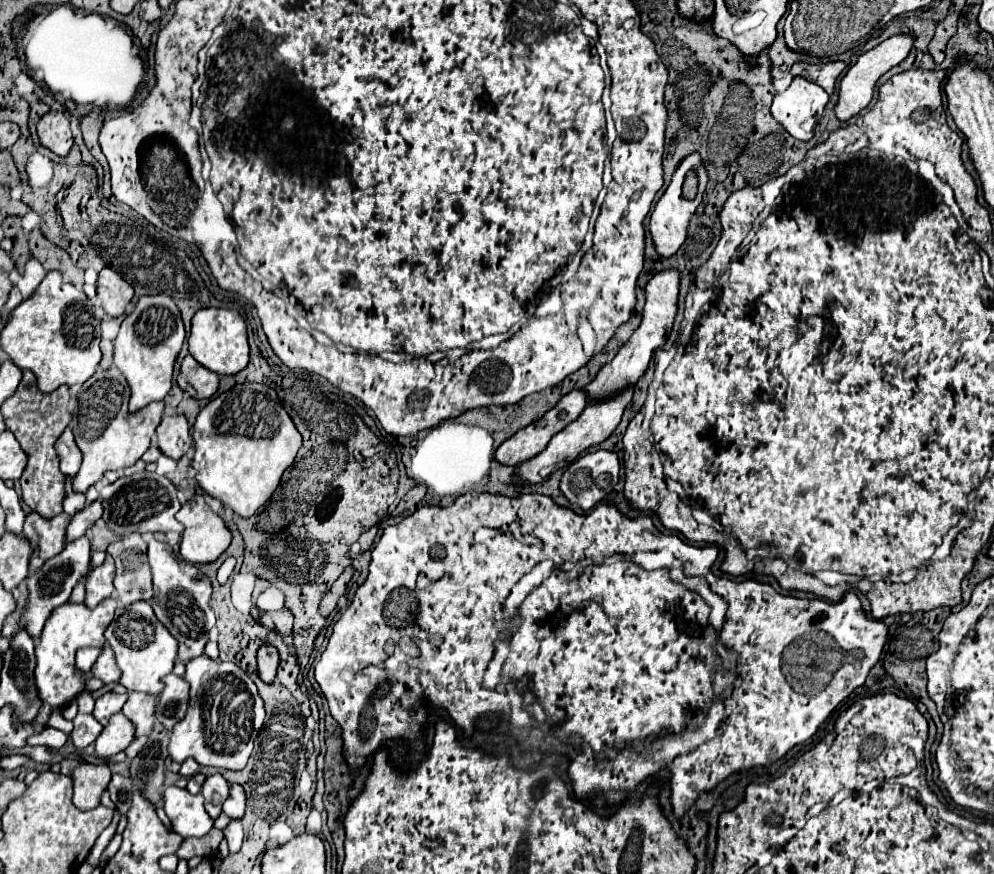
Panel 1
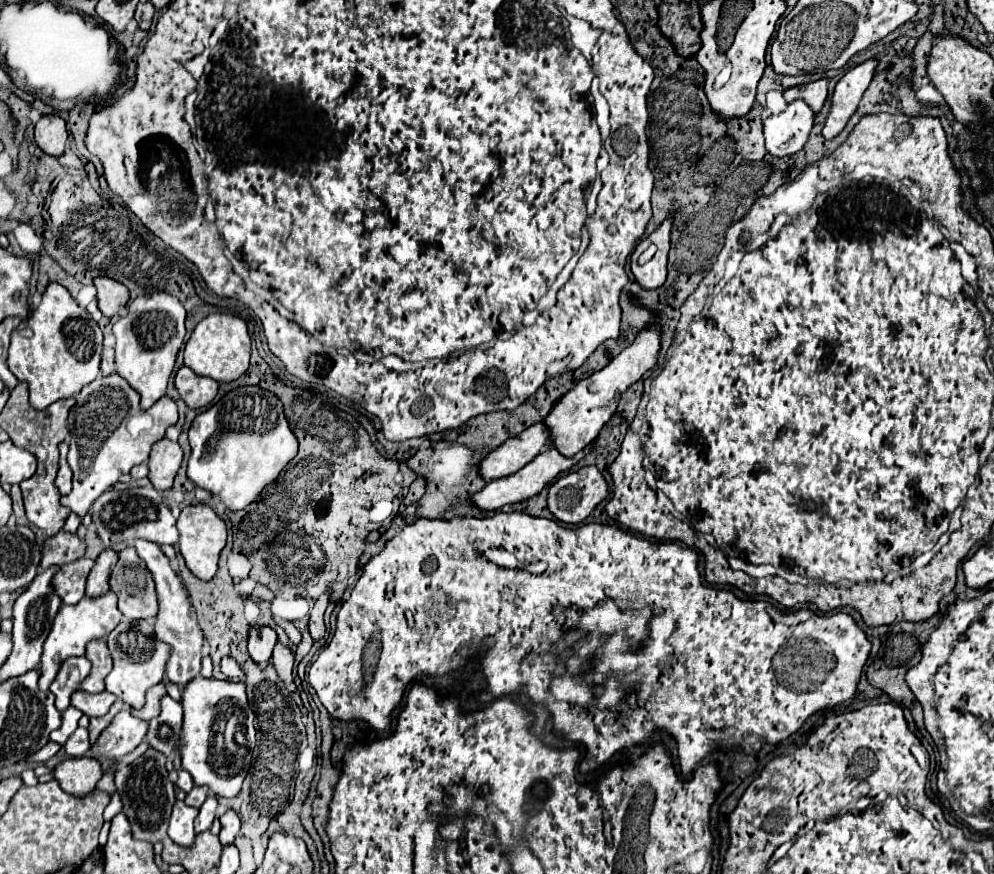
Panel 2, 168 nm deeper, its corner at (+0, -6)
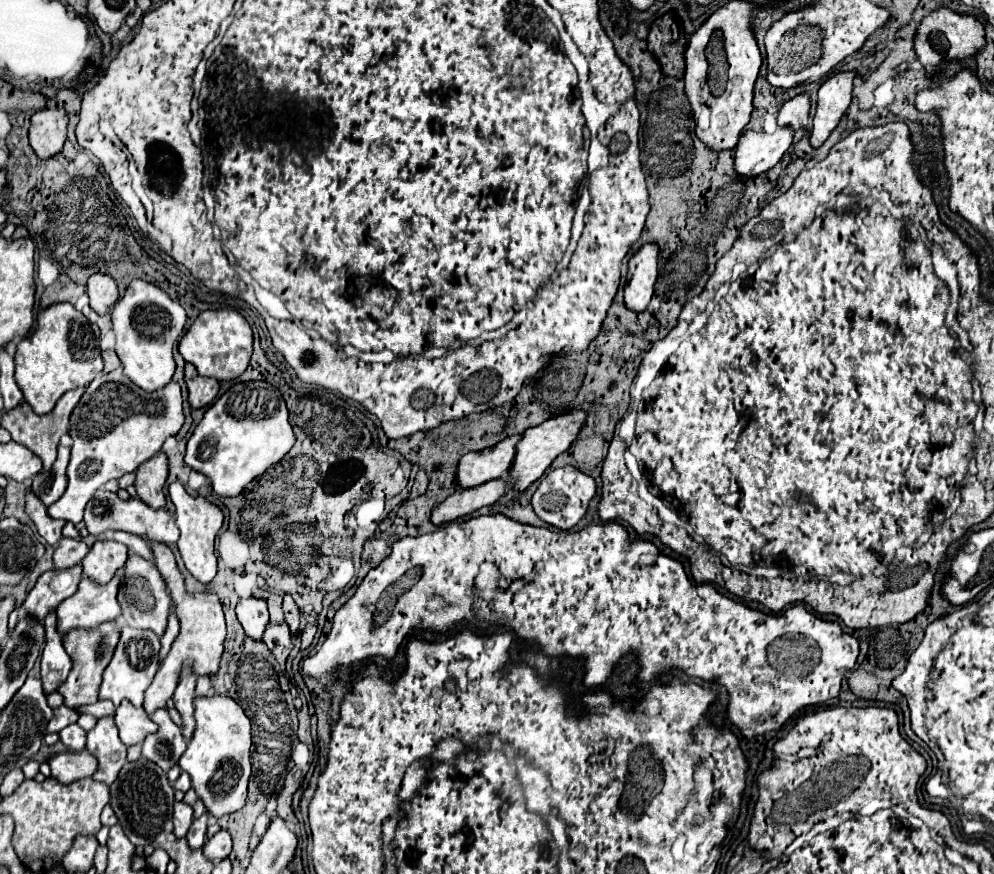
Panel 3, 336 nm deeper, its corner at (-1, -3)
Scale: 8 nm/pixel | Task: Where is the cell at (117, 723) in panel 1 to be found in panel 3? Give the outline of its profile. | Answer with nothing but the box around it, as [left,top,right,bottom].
[116,700,156,746]

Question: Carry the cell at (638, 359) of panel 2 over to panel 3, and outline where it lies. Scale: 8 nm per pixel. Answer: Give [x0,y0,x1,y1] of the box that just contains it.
[510,408,586,490]

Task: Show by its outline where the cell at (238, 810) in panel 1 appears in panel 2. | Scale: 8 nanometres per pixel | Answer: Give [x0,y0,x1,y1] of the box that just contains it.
[219,809,241,845]

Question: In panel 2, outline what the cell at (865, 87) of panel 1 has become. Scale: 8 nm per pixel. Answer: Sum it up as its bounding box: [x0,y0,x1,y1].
[821,59,877,139]

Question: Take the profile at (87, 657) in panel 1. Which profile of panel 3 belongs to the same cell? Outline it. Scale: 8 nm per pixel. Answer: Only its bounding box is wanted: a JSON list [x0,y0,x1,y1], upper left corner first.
[42,612,72,694]

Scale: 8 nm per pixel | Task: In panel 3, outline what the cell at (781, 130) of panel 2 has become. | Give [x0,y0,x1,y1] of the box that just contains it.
[736,126,794,178]

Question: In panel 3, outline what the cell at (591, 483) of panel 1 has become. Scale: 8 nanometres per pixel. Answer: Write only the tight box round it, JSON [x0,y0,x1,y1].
[532,466,596,530]

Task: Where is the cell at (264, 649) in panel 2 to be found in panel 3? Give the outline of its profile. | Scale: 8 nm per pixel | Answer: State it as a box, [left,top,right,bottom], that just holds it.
[236,598,270,640]

